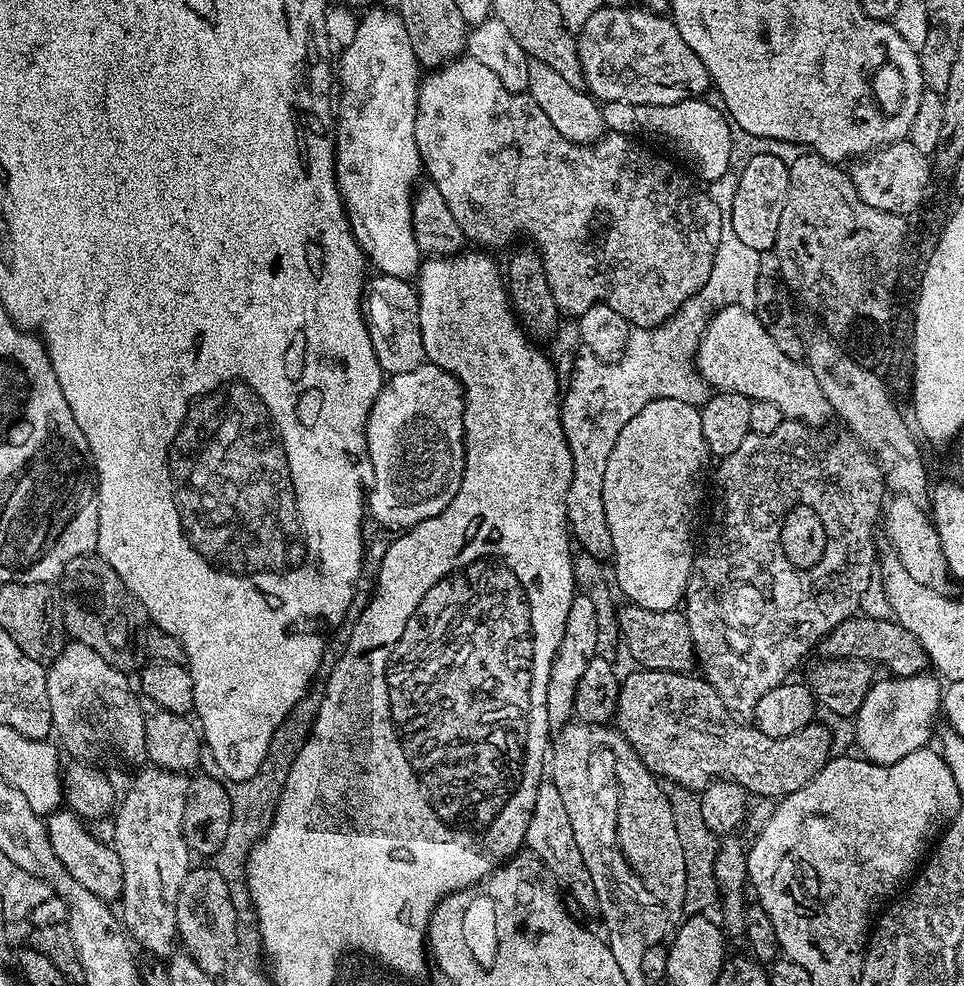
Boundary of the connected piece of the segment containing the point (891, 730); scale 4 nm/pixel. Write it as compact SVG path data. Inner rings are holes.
M921 674L919 676L897 676L887 679L877 679L873 683L854 717L856 724L855 747L860 748L859 755L863 759L870 760L873 764L893 764L902 758L906 758L906 754L914 754L914 750L929 747L931 740L928 739L931 736L933 739L934 736L932 723L935 722L936 716L938 720L938 713L942 708L942 684L935 675Z

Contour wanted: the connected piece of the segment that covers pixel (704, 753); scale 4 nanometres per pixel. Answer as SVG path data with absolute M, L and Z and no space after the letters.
M635 669L636 672L624 676L620 685L619 701L616 704L616 715L614 717L617 729L623 733L625 738L630 742L634 750L638 753L643 764L657 778L664 780L672 780L680 783L684 787L695 790L703 790L712 783L713 780L732 780L740 785L745 792L751 795L770 795L777 798L783 798L794 794L794 790L802 790L802 786L806 786L825 766L828 765L830 757L833 755L832 736L830 730L821 722L813 722L806 725L802 730L798 730L789 736L767 736L765 732L761 732L759 727L751 726L748 723L741 722L737 717L733 716L731 710L722 702L722 698L718 698L718 694L714 690L714 686L710 686L708 681L696 674L687 672L657 672L655 669Z

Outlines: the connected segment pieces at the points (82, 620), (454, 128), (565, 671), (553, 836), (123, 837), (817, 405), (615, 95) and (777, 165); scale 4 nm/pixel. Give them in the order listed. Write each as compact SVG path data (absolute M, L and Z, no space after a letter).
M99 555L71 560L64 568L58 592L64 606L64 631L75 643L90 646L90 650L102 654L110 666L125 674L135 673L145 663L144 647L150 627L148 611Z
M465 54L459 60L445 64L443 68L429 71L421 79L414 134L420 150L423 171L427 179L435 184L438 194L446 198L446 206L450 206L450 214L454 214L458 226L462 226L465 237L471 243L472 240L476 243L473 245L493 250L492 248L506 247L515 236L532 236L531 243L544 263L546 282L550 282L550 294L554 294L554 302L565 317L578 318L586 310L590 310L590 306L609 304L614 310L618 310L618 314L622 314L622 318L628 320L629 325L636 325L639 328L658 328L665 322L671 321L679 313L682 305L691 296L695 296L710 278L710 268L714 266L714 254L718 250L726 227L726 216L721 212L715 199L705 189L704 193L699 188L701 185L683 167L677 166L667 155L645 146L639 139L624 136L620 132L608 132L590 144L570 142L554 128L550 118L546 118L542 106L538 106L538 102L534 102L532 97L525 93L506 90L498 74L493 74L489 68L482 66L478 58Z
M578 594L570 606L570 615L566 618L566 630L562 642L556 651L556 657L550 668L550 682L546 688L546 714L549 729L559 730L569 723L574 716L574 698L578 694L578 682L582 679L586 666L598 655L598 617L593 602L585 594Z
M545 778L540 781L538 798L530 814L530 826L524 835L524 843L527 851L537 856L555 874L566 889L567 895L576 899L576 904L582 911L599 913L594 878L590 878L590 870L586 870L582 850L578 850L578 842L574 842L574 830L570 826L570 817L566 814L566 806L562 802L562 794L558 794L558 786L554 786L551 779Z
M148 766L134 780L130 790L121 797L113 820L113 848L123 866L123 894L120 899L120 918L131 939L156 960L166 960L175 950L177 902L182 882L192 869L192 853L182 830L186 810L189 777Z
M737 304L720 308L700 337L694 364L701 378L713 389L737 392L751 401L774 402L787 419L824 426L828 416L833 415L830 402L807 363L786 358L751 308Z
M604 4L596 8L594 14L592 14L578 30L576 37L580 68L583 70L585 87L587 88L587 91L599 101L605 103L610 101L622 101L636 105L674 105L675 102L703 97L706 94L704 92L711 89L708 68L703 65L702 60L690 49L685 38L679 33L676 24L673 23L671 17L668 17L667 15L651 12L642 6L637 6L637 8L631 8L631 6L610 7L607 4Z
M759 155L748 171L739 171L730 213L730 227L738 234L744 246L761 254L771 253L776 247L778 222L782 222L782 206L790 190L790 174L785 171L783 160L773 155Z

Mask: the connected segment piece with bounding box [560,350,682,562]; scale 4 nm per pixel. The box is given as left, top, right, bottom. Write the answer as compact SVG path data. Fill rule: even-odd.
M581 350L574 362L569 388L562 392L560 417L566 434L566 442L570 446L572 455L572 481L566 494L570 536L583 551L589 552L601 562L607 561L612 556L612 539L610 538L610 526L606 520L606 510L603 506L602 486L606 478L606 462L610 462L614 442L618 442L618 434L622 434L622 426L626 426L626 422L630 422L630 418L634 418L634 414L639 414L642 406L648 404L648 392L656 392L657 396L666 398L680 396L682 392L682 385L675 375L676 363L670 358L657 362L652 368L654 379L648 380L648 368L644 368L644 364L648 364L648 360L658 360L658 357L648 356L648 352L621 352L614 360L603 360L593 352Z

